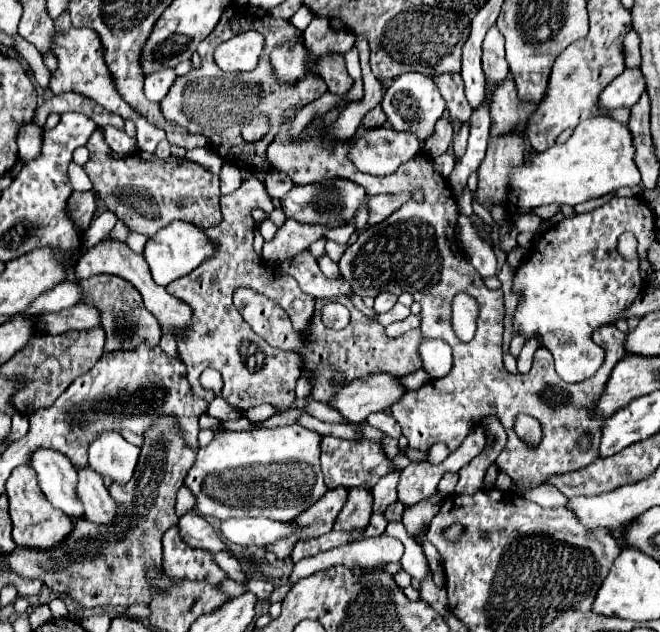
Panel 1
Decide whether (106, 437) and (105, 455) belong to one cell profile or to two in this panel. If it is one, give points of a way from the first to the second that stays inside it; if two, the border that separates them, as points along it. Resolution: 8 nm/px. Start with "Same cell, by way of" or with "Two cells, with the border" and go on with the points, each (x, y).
Same cell, by way of (106, 446)

